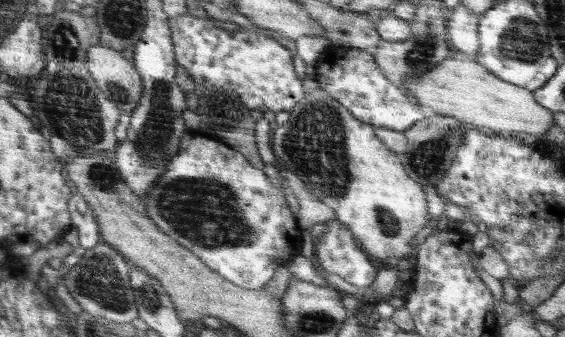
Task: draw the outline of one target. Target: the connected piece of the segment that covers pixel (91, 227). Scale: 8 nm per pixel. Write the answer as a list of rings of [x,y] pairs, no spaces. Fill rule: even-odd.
[[[77,190],[68,202],[68,209],[71,212],[72,226],[78,232],[78,245],[88,249],[101,242],[100,226],[97,224],[93,209]]]

